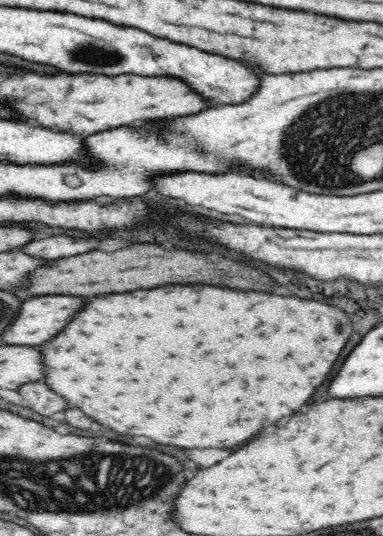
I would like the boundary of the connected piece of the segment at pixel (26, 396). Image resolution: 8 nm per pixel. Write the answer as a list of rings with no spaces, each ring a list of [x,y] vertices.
[[[41,381],[21,385],[17,389],[17,393],[25,402],[25,407],[41,413],[41,415],[53,415],[57,411],[67,409],[67,401],[63,397],[59,397],[57,393],[49,391]]]

